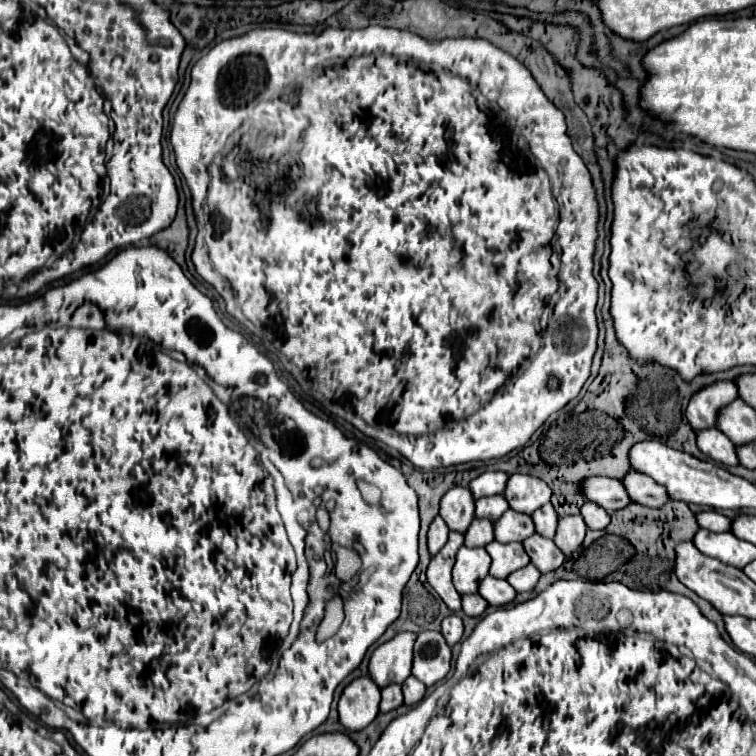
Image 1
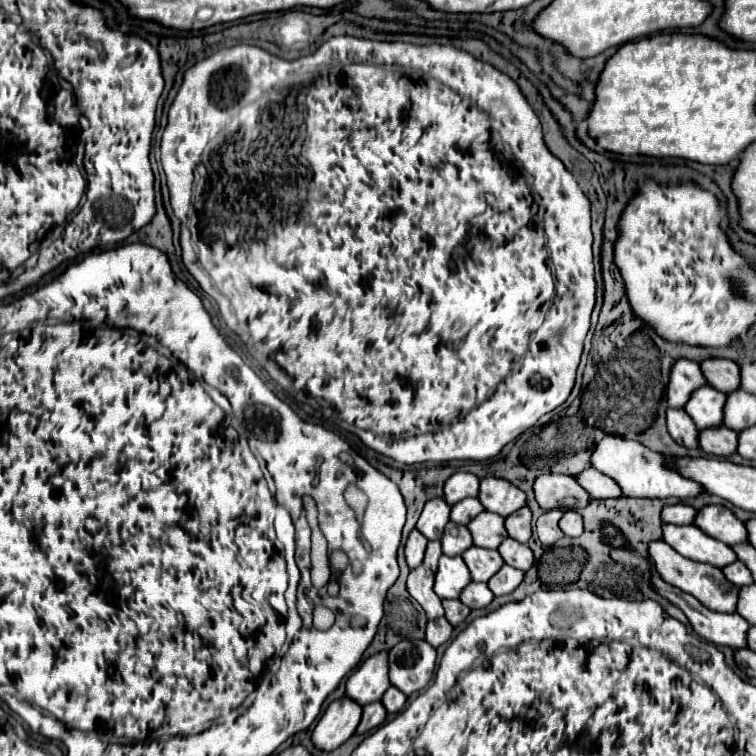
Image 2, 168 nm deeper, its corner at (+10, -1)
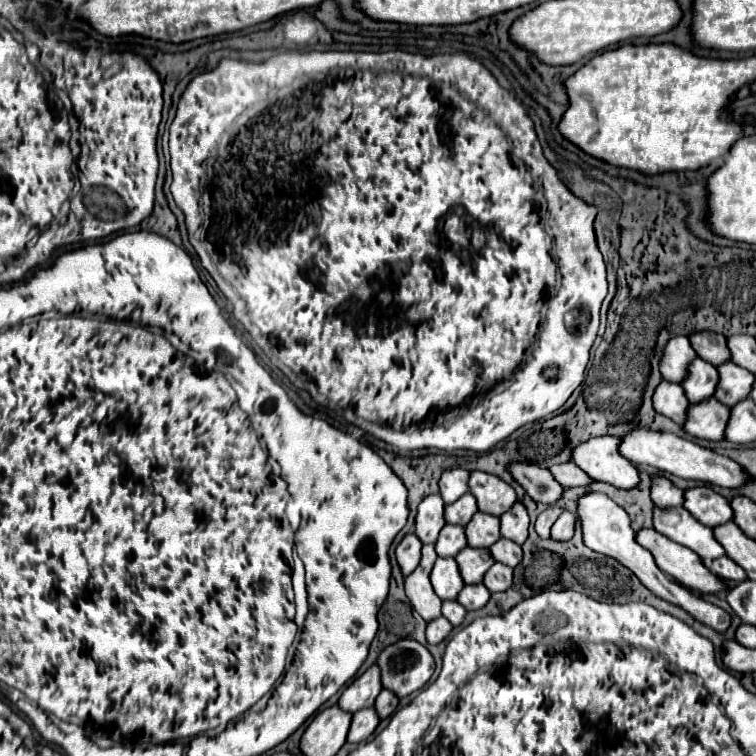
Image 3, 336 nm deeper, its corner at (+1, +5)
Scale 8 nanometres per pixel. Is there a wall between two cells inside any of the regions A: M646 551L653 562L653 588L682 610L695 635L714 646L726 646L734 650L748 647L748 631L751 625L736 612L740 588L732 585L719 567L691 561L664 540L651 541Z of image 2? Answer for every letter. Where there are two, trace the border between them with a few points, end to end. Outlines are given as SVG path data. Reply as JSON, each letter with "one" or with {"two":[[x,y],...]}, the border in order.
{"A":{"two":[[654,568],[666,582],[691,594],[706,607],[719,612],[736,612]]}}

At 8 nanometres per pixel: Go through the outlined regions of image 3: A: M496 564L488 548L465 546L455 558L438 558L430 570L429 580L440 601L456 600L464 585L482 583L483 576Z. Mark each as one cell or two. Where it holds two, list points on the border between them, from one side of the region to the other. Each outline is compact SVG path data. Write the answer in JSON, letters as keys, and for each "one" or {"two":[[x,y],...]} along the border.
{"A":{"two":[[454,558],[457,572],[464,584]]}}

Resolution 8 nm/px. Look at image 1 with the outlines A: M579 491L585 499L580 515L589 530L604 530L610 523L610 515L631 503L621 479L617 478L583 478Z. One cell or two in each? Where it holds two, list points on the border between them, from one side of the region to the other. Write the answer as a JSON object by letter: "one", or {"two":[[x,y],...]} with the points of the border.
{"A":{"two":[[585,501],[597,503],[609,515]]}}

